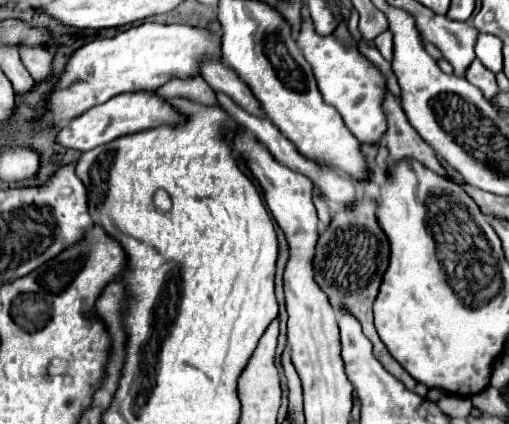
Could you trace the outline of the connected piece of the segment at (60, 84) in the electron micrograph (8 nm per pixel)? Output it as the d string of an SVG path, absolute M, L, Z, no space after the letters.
M141 23L139 27L131 27L127 31L121 31L115 37L109 39L95 39L77 51L67 59L65 71L57 77L51 97L43 105L43 113L35 117L35 123L39 127L61 127L69 119L81 115L83 111L101 105L109 101L115 95L121 93L133 93L133 91L155 91L165 81L175 77L191 77L199 75L211 85L213 91L227 93L235 103L239 103L245 111L253 115L261 115L261 105L253 101L253 93L249 93L249 87L233 73L229 65L223 61L211 61L221 59L219 53L219 39L215 39L205 29L195 29L187 25L161 25L161 23Z

